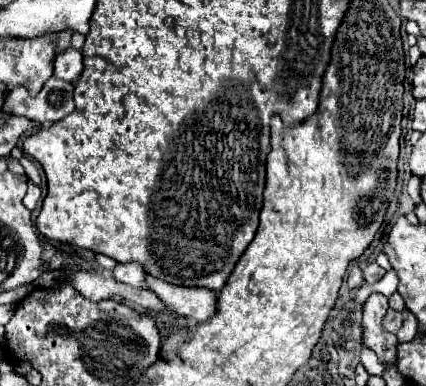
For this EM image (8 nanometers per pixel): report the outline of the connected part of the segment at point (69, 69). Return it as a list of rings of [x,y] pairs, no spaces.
[[[75,48],[59,52],[57,60],[53,60],[53,76],[59,80],[73,82],[79,78],[81,70],[83,70],[83,54]]]

